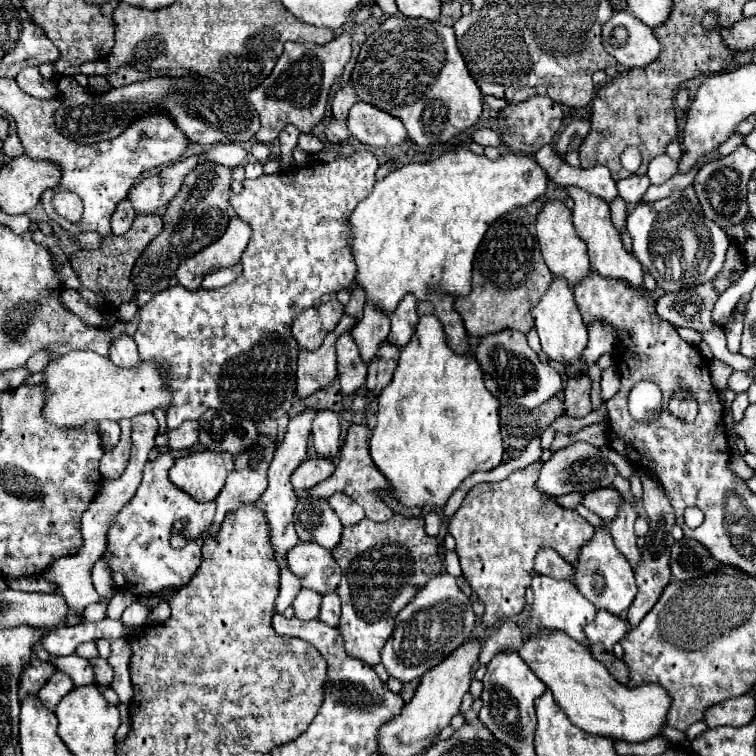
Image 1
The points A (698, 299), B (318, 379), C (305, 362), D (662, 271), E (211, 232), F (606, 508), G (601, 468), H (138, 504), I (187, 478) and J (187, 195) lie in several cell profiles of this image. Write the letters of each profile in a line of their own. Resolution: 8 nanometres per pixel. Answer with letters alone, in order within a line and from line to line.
A
B C
D
E J
F
G
H
I

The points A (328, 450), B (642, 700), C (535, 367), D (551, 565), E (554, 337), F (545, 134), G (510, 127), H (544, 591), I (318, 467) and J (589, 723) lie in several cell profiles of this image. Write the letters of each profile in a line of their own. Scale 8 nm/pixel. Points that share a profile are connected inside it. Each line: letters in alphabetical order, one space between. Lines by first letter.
A
B J
C
D
E
F G
H
I

